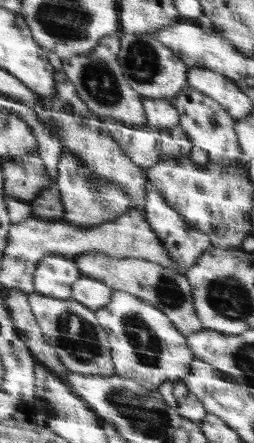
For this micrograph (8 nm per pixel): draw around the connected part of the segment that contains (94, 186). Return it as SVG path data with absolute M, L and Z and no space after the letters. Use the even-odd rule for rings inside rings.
M62 152L62 157L57 165L56 183L59 185L60 196L64 204L63 221L67 221L78 228L94 228L104 222L111 222L115 218L128 212L133 205L130 197L105 176L94 174L87 167L81 167L81 163L73 157L73 154Z

